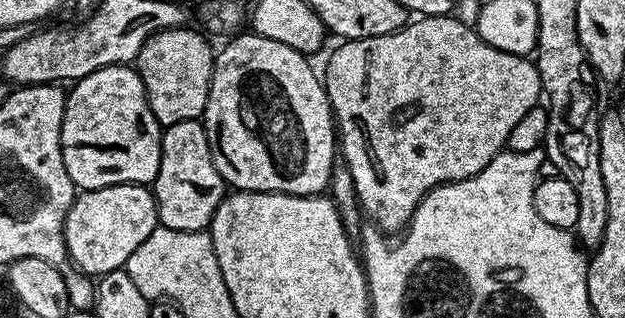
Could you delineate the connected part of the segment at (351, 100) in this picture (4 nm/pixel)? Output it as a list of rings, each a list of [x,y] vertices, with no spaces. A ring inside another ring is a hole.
[[[456,16],[417,17],[415,20],[409,21],[408,25],[403,26],[402,29],[395,30],[393,34],[344,40],[339,45],[340,47],[333,52],[328,67],[322,70],[322,81],[328,92],[328,104],[332,108],[335,125],[338,127],[338,146],[350,168],[350,176],[354,176],[354,188],[357,196],[360,197],[363,213],[367,217],[369,214],[373,218],[369,219],[385,232],[403,231],[412,218],[417,204],[423,200],[428,191],[433,190],[436,186],[466,180],[470,176],[482,172],[482,168],[486,168],[486,164],[490,164],[490,160],[494,160],[494,156],[505,149],[510,136],[510,128],[514,128],[518,124],[518,120],[522,120],[522,116],[526,116],[526,112],[530,112],[542,98],[540,77],[536,71],[535,61],[518,54],[502,52],[498,48],[486,44],[486,40],[482,40],[469,23],[467,26],[466,23],[459,22]]]

